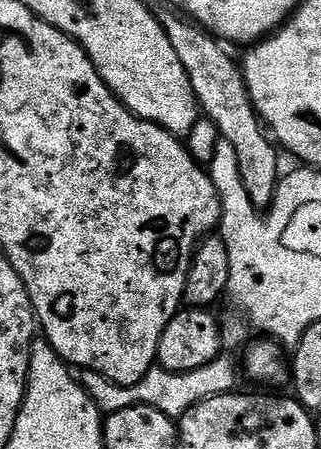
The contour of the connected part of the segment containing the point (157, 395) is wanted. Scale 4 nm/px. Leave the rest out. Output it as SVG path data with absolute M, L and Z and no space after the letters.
M218 356L211 364L207 364L203 368L188 370L186 374L171 374L154 368L147 372L147 376L143 376L143 380L139 380L133 386L116 386L111 380L107 380L94 370L84 371L80 375L79 381L86 392L93 397L93 403L106 415L119 412L128 406L140 404L154 406L167 417L179 420L195 404L207 400L211 396L230 393L236 387L233 385L237 382L237 370L239 374L238 363L236 366L231 359L225 357Z

